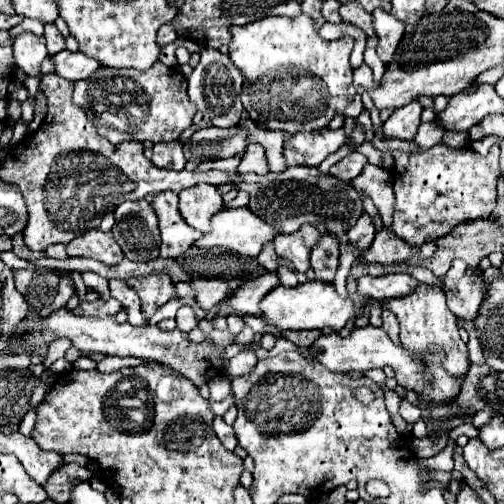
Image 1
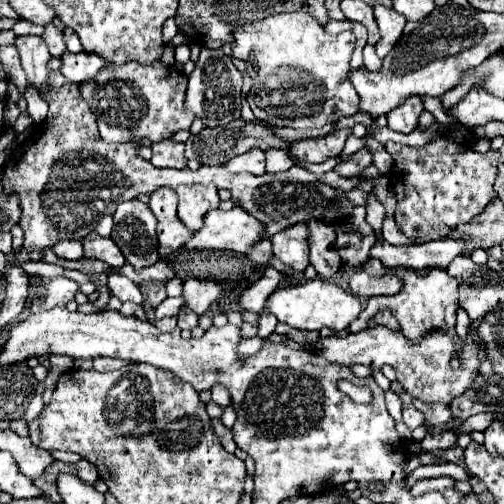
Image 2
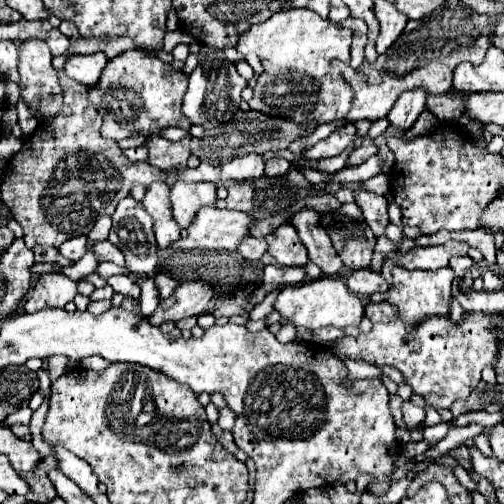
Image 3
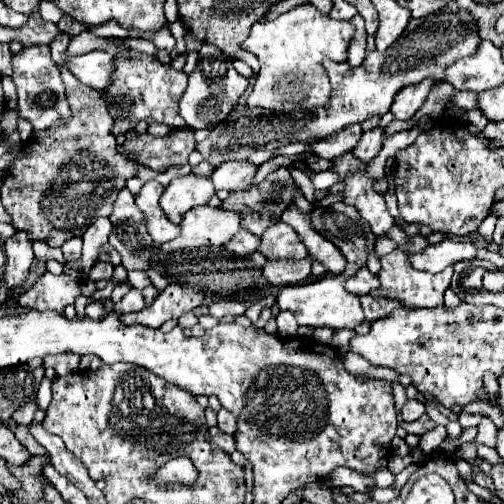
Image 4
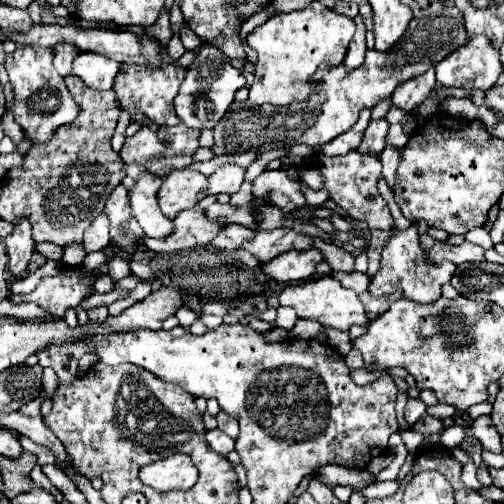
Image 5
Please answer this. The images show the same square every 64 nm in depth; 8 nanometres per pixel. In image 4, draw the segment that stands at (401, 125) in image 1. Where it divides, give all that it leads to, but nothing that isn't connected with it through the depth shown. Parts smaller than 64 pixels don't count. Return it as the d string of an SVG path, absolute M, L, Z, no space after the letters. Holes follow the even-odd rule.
M422 80L420 84L402 88L396 94L396 100L392 102L392 112L398 120L408 120L414 116L414 112L424 104L428 92L432 88L432 80Z

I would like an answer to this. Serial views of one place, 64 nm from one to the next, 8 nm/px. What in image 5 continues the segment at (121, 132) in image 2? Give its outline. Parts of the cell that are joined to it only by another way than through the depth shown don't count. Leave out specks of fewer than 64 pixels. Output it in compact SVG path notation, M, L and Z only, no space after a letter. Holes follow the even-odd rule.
M122 64L120 70L122 72L116 76L116 84L114 84L116 102L120 104L120 108L126 108L128 112L134 112L136 108L140 108L156 124L174 126L180 122L180 118L174 112L172 100L178 94L178 88L186 70L178 68L176 64L162 64L160 68L154 68L154 70L138 64Z

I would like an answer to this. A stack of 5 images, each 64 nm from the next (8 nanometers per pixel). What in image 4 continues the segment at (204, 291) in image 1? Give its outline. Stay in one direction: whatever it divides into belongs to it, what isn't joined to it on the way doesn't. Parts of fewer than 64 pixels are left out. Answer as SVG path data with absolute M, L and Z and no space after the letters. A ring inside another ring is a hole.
M168 284L158 296L152 300L150 306L138 312L126 312L120 316L122 324L140 324L148 328L160 328L170 318L180 318L182 314L190 312L192 308L200 306L204 300L202 290L192 286L178 286Z

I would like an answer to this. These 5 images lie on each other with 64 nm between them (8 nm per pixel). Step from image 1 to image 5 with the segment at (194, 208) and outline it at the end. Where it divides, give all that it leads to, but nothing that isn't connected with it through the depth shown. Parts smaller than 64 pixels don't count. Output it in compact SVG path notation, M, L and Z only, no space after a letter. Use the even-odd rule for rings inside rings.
M182 168L170 172L162 178L162 186L158 190L158 204L166 218L174 220L176 212L194 208L196 202L202 198L202 188L208 184L202 172Z

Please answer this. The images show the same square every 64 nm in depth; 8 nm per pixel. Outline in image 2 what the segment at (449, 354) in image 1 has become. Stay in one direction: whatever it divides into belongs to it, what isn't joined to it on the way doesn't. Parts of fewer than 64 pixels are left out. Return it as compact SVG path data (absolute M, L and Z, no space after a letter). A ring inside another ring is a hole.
M388 268L392 276L398 276L402 282L402 290L392 294L392 296L372 296L362 310L358 318L348 327L350 333L356 334L367 328L369 320L378 310L392 310L396 320L400 322L400 328L406 338L412 342L420 342L424 332L430 332L432 328L444 328L448 332L454 332L456 324L456 306L458 306L458 282L446 272L446 270L430 270L426 276L416 274L414 270L406 268Z

